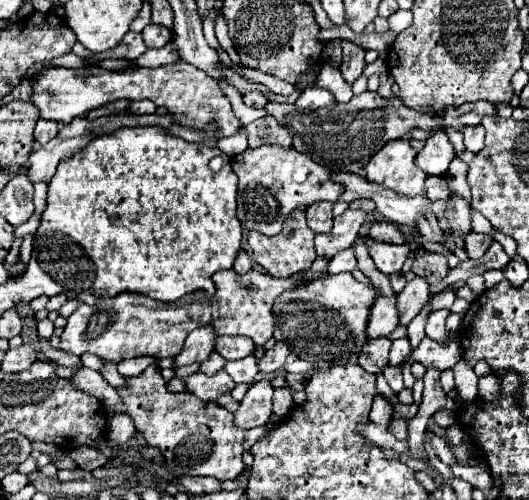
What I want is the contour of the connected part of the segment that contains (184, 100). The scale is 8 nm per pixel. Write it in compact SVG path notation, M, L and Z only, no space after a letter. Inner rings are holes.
M178 61L174 65L162 65L156 69L136 69L136 71L108 71L96 65L82 69L64 69L64 67L48 67L32 77L32 103L40 109L42 119L52 119L56 123L70 123L74 117L86 115L88 111L112 103L116 99L140 101L150 99L156 105L164 105L170 115L174 115L176 123L186 127L204 129L206 123L216 121L220 125L220 137L234 135L240 127L240 121L234 117L228 99L216 87L216 81L192 67L190 63Z

